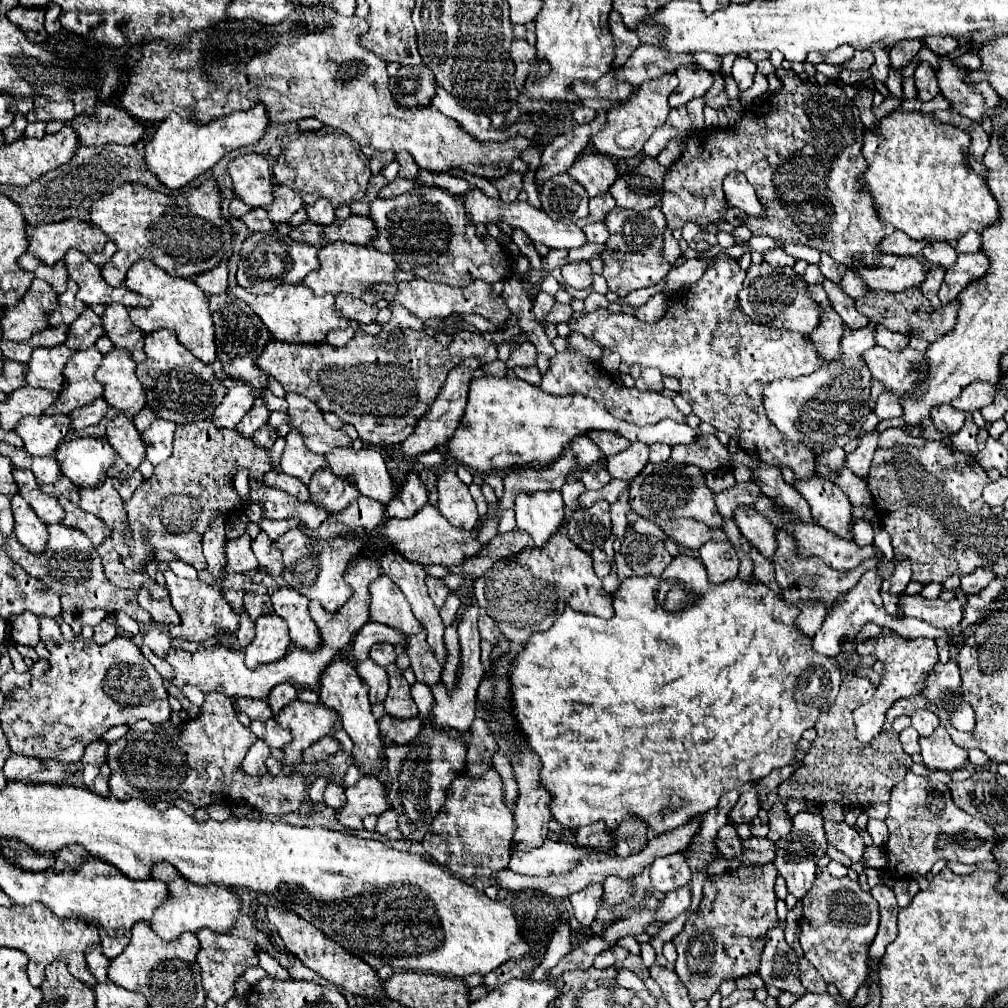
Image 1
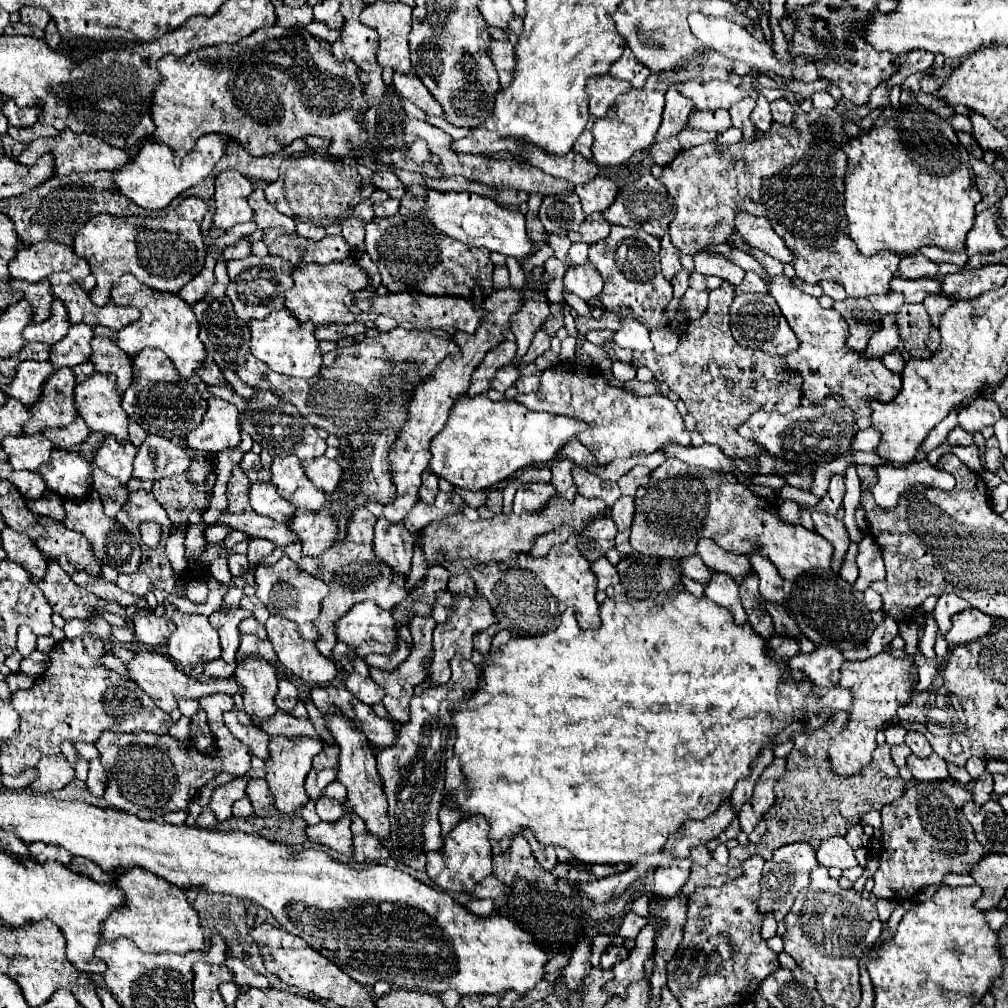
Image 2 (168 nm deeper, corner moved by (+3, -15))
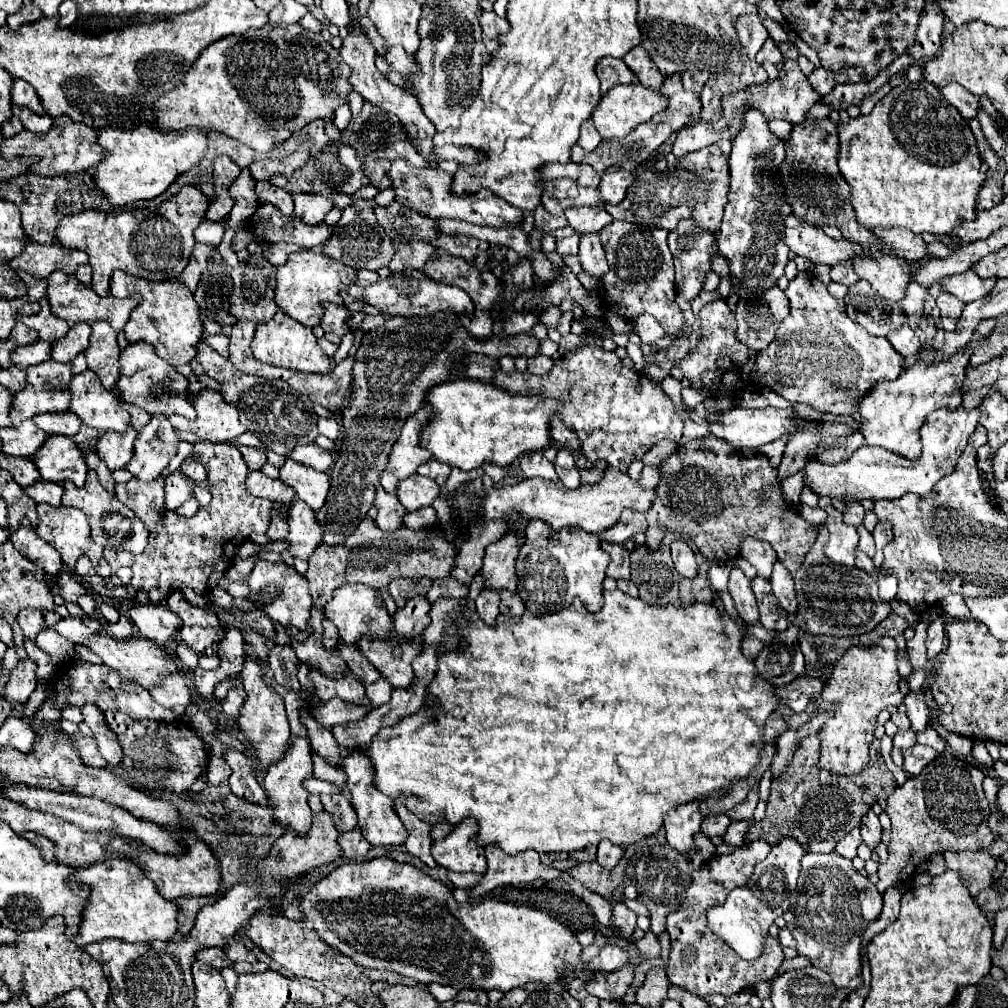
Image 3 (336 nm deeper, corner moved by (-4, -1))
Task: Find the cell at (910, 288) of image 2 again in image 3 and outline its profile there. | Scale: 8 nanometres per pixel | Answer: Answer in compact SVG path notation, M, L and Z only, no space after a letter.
M966 271L966 273L942 279L944 291L960 297L964 303L970 303L970 301L976 301L980 297L986 297L994 289L994 283L996 283L996 277L980 279L972 271Z

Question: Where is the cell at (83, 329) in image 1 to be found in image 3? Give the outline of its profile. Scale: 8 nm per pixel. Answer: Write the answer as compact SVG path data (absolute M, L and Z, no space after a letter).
M76 323L62 339L52 343L50 357L54 361L72 361L78 353L86 349L88 339L90 339L90 327L86 323Z

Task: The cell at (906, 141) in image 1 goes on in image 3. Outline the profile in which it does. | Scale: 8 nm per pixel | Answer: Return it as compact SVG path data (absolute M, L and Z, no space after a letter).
M902 81L884 99L880 99L876 103L876 107L874 107L874 111L870 115L860 115L856 119L850 119L848 123L838 125L838 133L840 133L840 153L838 153L840 175L852 187L852 205L854 205L854 211L856 211L856 219L866 229L882 225L882 227L906 227L906 229L912 229L916 235L920 235L924 231L928 231L932 235L948 235L954 229L954 225L958 223L958 217L964 217L966 221L976 217L974 203L976 203L976 195L980 191L980 185L982 185L982 181L986 177L986 165L984 165L984 161L978 155L976 139L974 139L974 135L970 131L968 121L948 101L944 101L942 93L932 83L928 83L928 81L918 81L918 83Z

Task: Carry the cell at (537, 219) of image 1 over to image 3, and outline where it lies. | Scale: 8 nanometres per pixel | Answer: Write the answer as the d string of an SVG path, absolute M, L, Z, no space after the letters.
M394 159L392 167L388 171L388 177L392 179L392 189L396 193L394 199L430 219L450 217L450 219L460 219L460 221L468 221L474 225L488 225L488 227L520 227L522 225L522 221L520 221L522 211L508 205L502 197L494 195L488 189L482 189L476 195L464 195L464 197L454 195L450 191L452 175L442 169L414 167L406 159Z

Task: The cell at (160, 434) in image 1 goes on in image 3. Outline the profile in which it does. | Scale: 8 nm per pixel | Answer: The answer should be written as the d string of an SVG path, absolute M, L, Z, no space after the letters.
M152 415L150 423L138 431L134 441L134 455L126 469L142 479L152 481L162 475L170 459L178 453L178 437L166 415Z

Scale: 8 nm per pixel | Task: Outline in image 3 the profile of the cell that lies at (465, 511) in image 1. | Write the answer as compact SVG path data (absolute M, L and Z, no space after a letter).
M414 473L412 477L400 479L400 485L398 485L398 489L396 489L396 497L398 497L398 501L400 501L408 511L416 511L416 509L424 507L426 503L430 505L432 499L436 497L436 491L438 491L436 485L426 487L424 479L422 479L418 473Z

